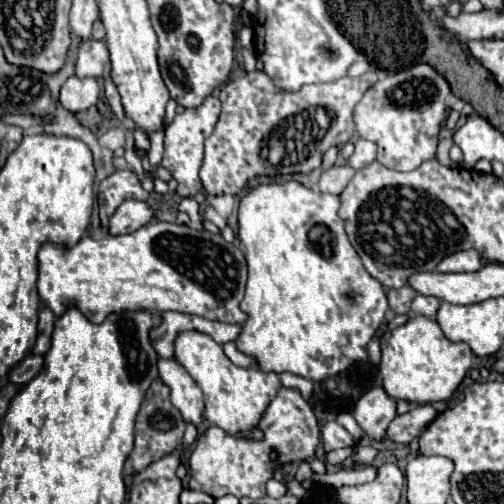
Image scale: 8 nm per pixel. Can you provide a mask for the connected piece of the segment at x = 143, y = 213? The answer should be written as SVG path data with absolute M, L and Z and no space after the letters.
M125 201L119 205L119 209L109 219L109 233L121 235L121 233L133 233L135 229L147 225L153 217L153 211L143 201Z

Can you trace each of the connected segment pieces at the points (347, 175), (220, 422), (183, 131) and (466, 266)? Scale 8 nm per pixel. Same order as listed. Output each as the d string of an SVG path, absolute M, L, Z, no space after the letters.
M331 167L331 169L327 169L323 175L321 175L321 179L319 179L319 189L323 191L323 193L333 193L333 195L339 195L345 187L347 187L347 183L351 181L351 177L355 175L355 169L351 169L351 167Z
M185 331L175 341L175 359L187 369L187 373L193 377L193 381L199 385L205 397L205 419L211 425L221 427L223 431L231 433L233 437L243 439L263 439L263 433L259 431L259 437L251 437L267 409L267 405L275 399L275 393L279 391L279 375L277 373L265 373L257 367L241 369L229 361L229 357L223 353L223 347L215 343L209 335L199 331Z
M207 97L203 105L195 109L185 109L185 113L177 115L165 131L165 155L161 165L167 167L173 179L177 181L175 193L179 197L193 197L203 189L199 179L199 169L203 163L203 141L213 133L215 123L219 119L219 111L221 111L221 101L215 97Z
M467 249L467 251L457 251L457 253L449 255L449 257L445 257L437 265L437 271L459 273L459 271L479 271L481 267L483 267L481 255L475 249Z

